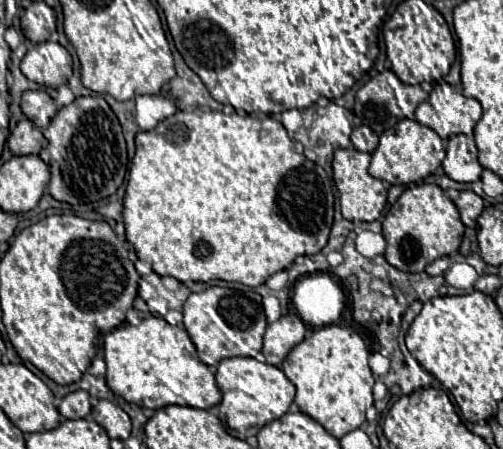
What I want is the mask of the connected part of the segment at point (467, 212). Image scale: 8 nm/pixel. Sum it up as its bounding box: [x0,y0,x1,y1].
[455,191,485,227]

